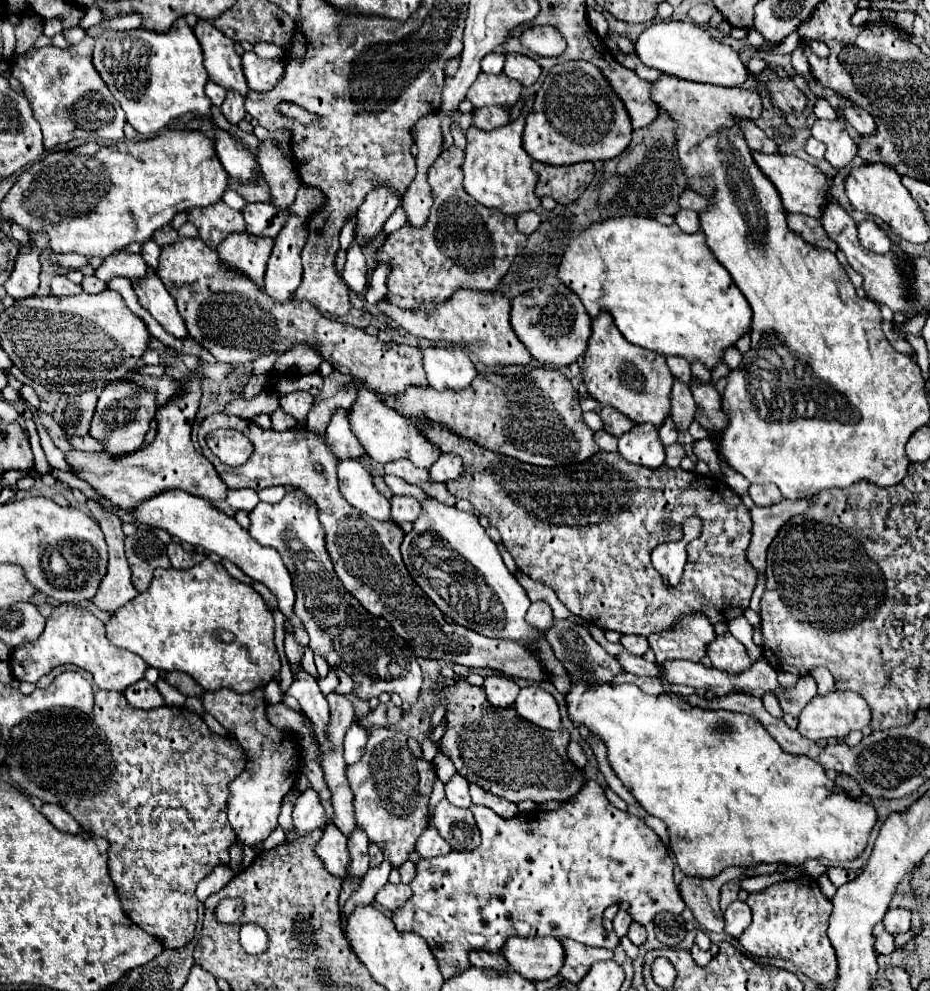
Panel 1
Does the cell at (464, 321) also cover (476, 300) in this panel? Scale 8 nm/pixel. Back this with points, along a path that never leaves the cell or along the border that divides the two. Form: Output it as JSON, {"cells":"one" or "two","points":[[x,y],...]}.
{"cells":"one","points":[[473,310]]}

